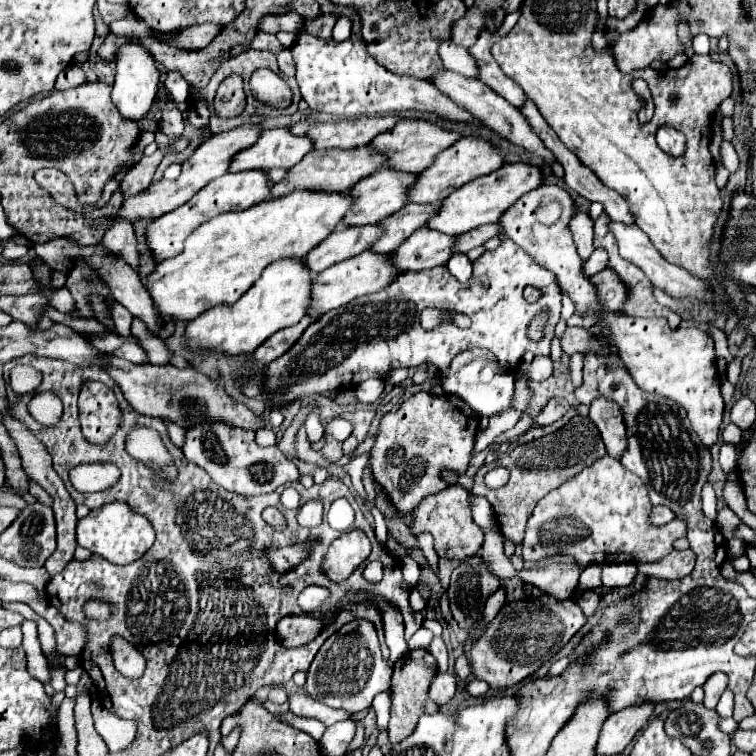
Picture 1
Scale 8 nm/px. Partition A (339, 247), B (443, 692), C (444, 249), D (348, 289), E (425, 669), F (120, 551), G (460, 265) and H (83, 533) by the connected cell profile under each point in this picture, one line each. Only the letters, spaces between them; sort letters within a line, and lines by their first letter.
A
B
C
D
E
F H
G

